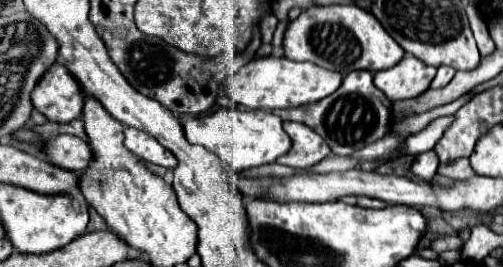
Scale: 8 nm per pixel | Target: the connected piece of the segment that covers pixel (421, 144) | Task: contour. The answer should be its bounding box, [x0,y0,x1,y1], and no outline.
[405,115,453,155]

